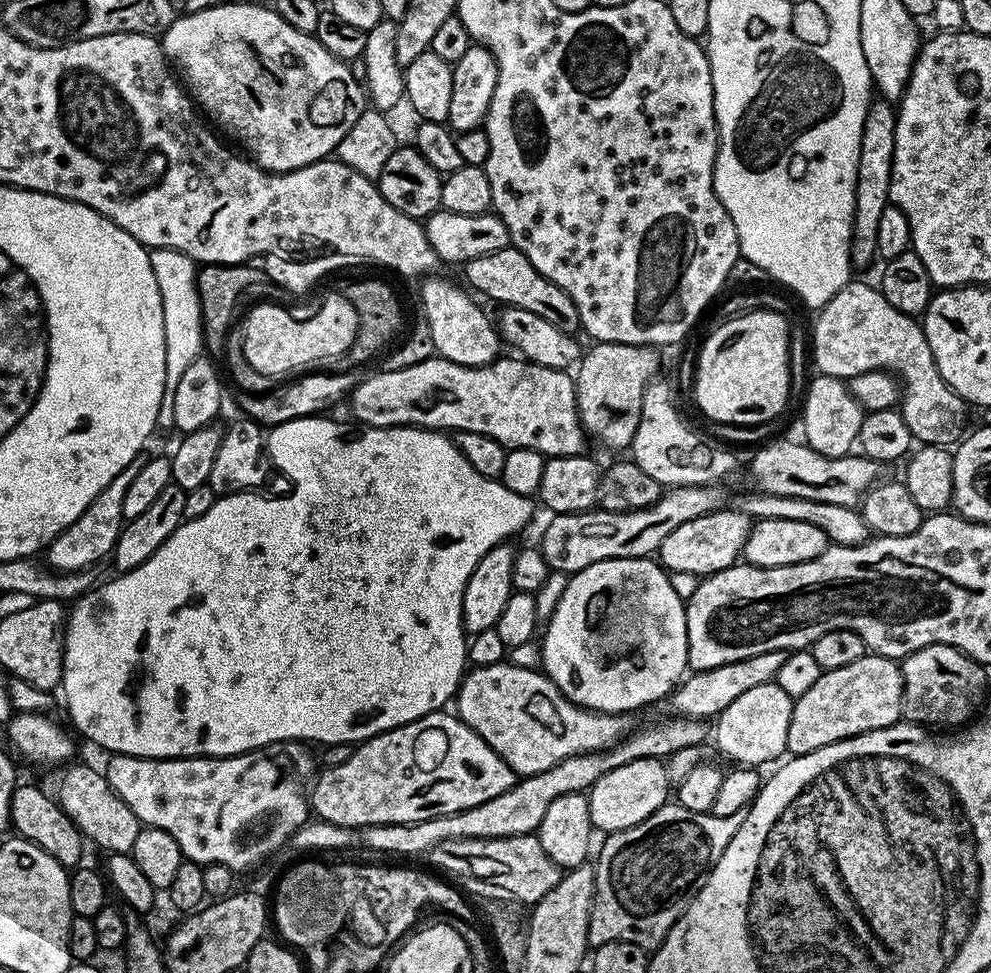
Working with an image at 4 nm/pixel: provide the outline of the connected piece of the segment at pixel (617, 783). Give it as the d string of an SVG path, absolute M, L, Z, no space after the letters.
M660 758L631 760L626 766L618 766L602 778L587 793L593 829L611 834L638 826L650 814L654 814L669 799L670 785L665 761Z

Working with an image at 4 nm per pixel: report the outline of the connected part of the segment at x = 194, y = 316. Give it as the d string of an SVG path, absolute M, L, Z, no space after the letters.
M154 248L149 251L150 270L158 278L158 290L162 294L162 326L166 330L166 382L162 390L162 402L158 406L157 429L176 428L174 422L174 394L178 391L178 381L190 367L190 362L201 359L205 351L202 310L196 289L197 261L191 260L173 248Z

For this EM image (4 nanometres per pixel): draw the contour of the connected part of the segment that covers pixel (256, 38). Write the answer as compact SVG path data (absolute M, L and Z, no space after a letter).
M221 2L218 6L207 8L201 12L195 12L189 16L178 18L170 27L162 33L162 43L164 46L164 54L168 57L173 65L180 64L180 68L184 71L183 79L188 79L187 87L190 89L191 95L245 148L243 151L247 153L253 164L264 168L268 172L293 172L307 164L313 164L319 160L331 157L337 151L339 143L346 137L347 132L358 122L359 118L366 109L366 92L362 87L361 81L351 72L349 65L343 60L334 58L334 54L330 54L316 41L315 35L303 32L302 30L294 30L294 26L290 26L290 22L286 22L279 14L275 7L268 6L263 8L260 4L228 4Z

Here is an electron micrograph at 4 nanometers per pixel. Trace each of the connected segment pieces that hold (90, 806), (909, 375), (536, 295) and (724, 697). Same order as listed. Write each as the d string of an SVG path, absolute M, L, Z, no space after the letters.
M69 763L59 773L61 776L56 780L56 792L54 791L56 803L76 823L85 841L92 843L93 840L98 847L105 848L105 853L108 854L131 853L142 827L139 818L134 810L130 810L130 806L126 806L126 802L122 802L122 798L118 798L118 794L114 794L110 782L99 767L96 769L88 764L76 763Z
M853 279L851 282L844 285L842 290L838 290L838 294L834 294L834 298L830 298L830 302L825 304L823 308L819 309L818 315L820 316L816 320L816 329L812 332L812 352L816 355L816 364L821 373L826 376L839 376L841 378L847 378L849 376L857 376L863 372L869 372L870 370L883 370L890 372L898 377L899 383L902 385L902 395L898 405L898 411L900 417L906 422L906 426L910 430L913 441L919 442L921 445L925 444L938 444L941 446L952 446L957 443L965 435L966 427L964 423L968 420L968 411L970 411L969 405L964 401L962 397L957 394L950 387L949 384L942 378L942 374L938 370L938 366L934 362L934 354L930 350L930 346L926 342L926 334L924 333L921 321L915 316L907 316L902 314L898 310L894 310L894 306L890 306L890 302L886 302L886 298L882 295L879 287L873 286L872 288L868 284L863 284L862 281Z
M509 246L494 254L469 260L463 265L462 272L468 279L469 289L477 288L482 295L497 300L497 305L530 310L530 314L538 314L538 318L546 318L546 322L558 326L558 330L569 334L581 331L578 310L574 302L570 302L567 294L558 286L554 286L554 282L550 282L542 273L534 270L532 263L514 247Z
M785 651L767 652L751 658L742 658L738 662L726 662L726 666L711 668L709 672L692 672L671 693L670 701L672 700L672 708L676 711L673 713L680 718L702 721L719 716L722 710L726 710L726 706L730 706L730 702L734 702L734 698L746 694L746 690L773 683L778 670L782 670L782 662L786 662L788 655L789 653Z

